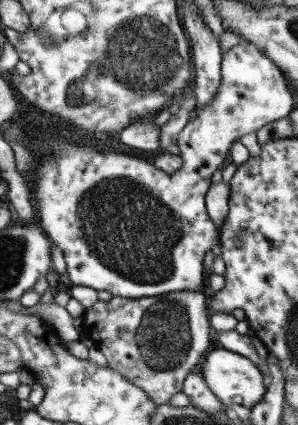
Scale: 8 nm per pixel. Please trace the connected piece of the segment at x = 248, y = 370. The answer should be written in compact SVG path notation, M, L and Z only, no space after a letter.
M212 347L203 356L202 364L197 365L195 370L202 373L208 389L216 395L222 404L228 405L228 407L242 405L242 407L251 408L254 403L260 402L266 391L264 383L262 383L262 374L253 363L243 355L224 348Z

